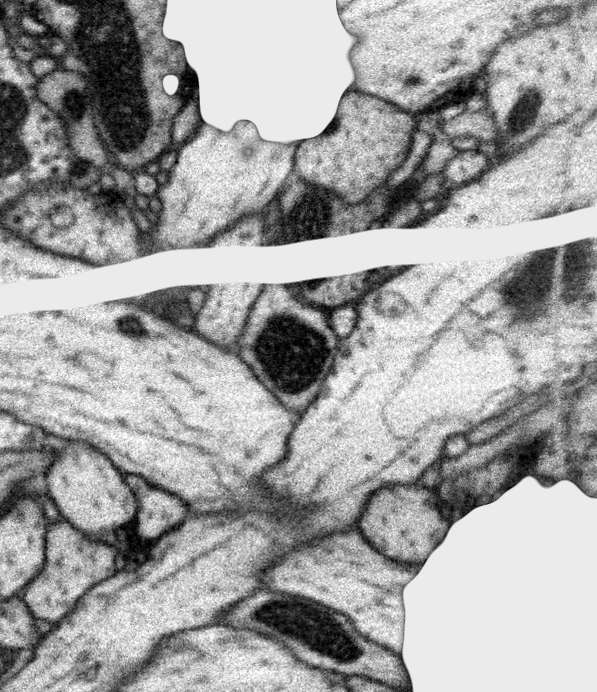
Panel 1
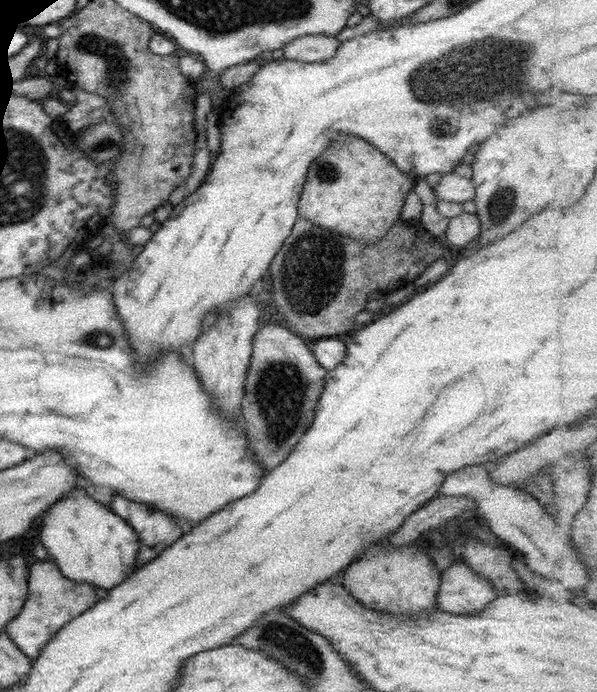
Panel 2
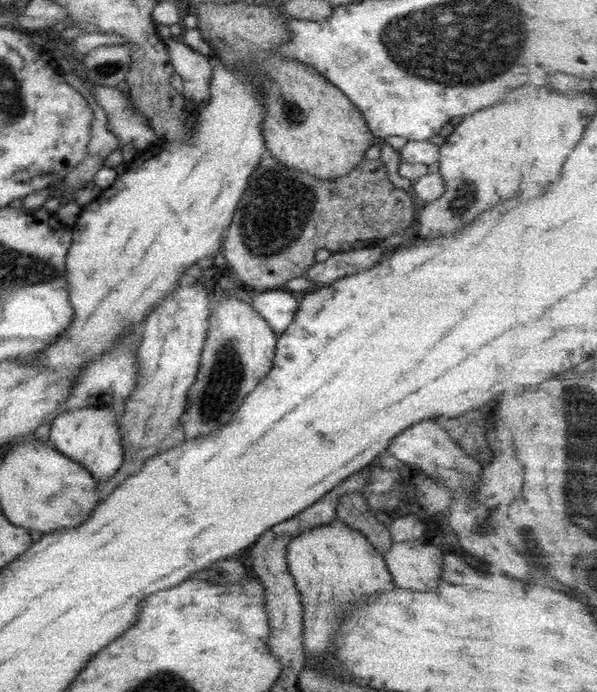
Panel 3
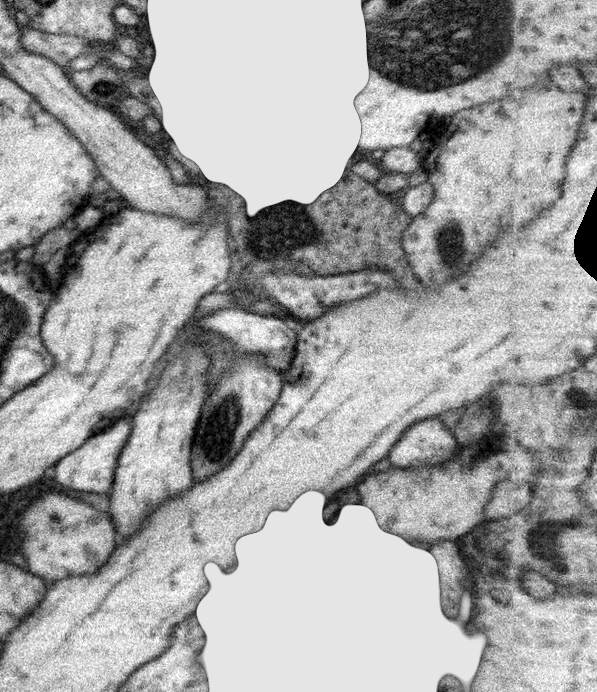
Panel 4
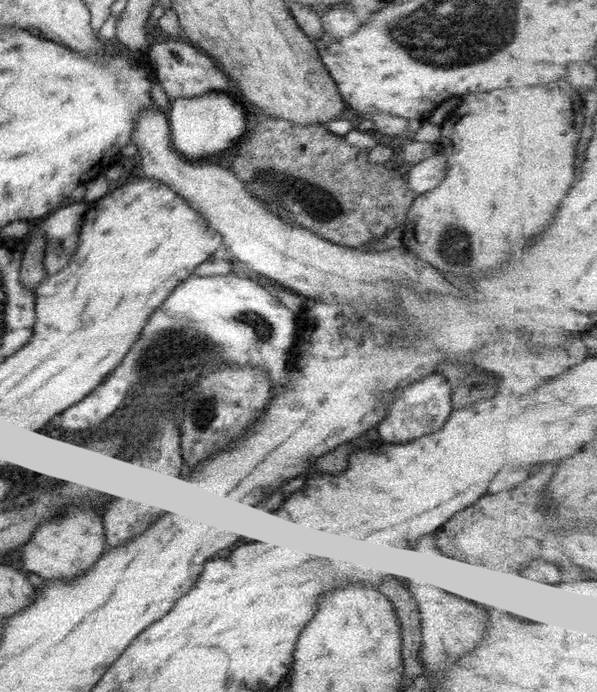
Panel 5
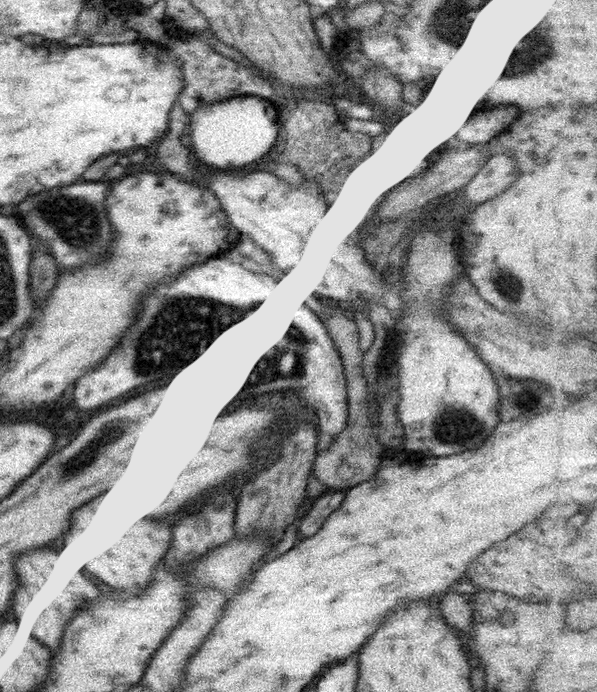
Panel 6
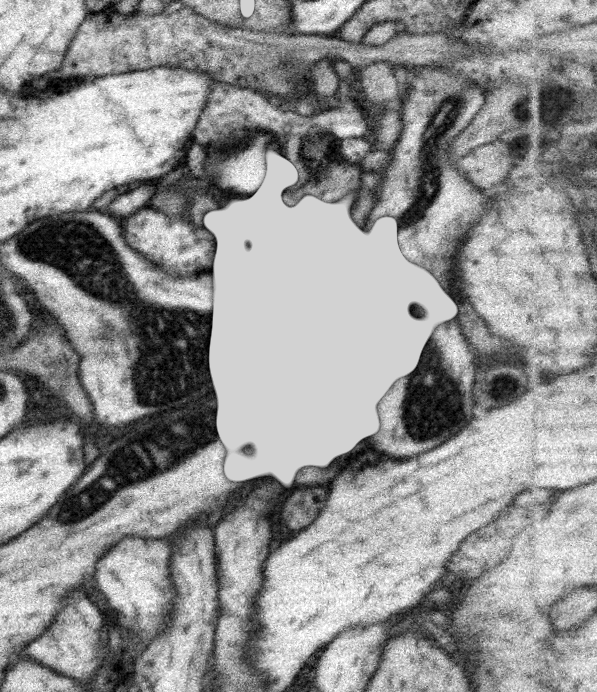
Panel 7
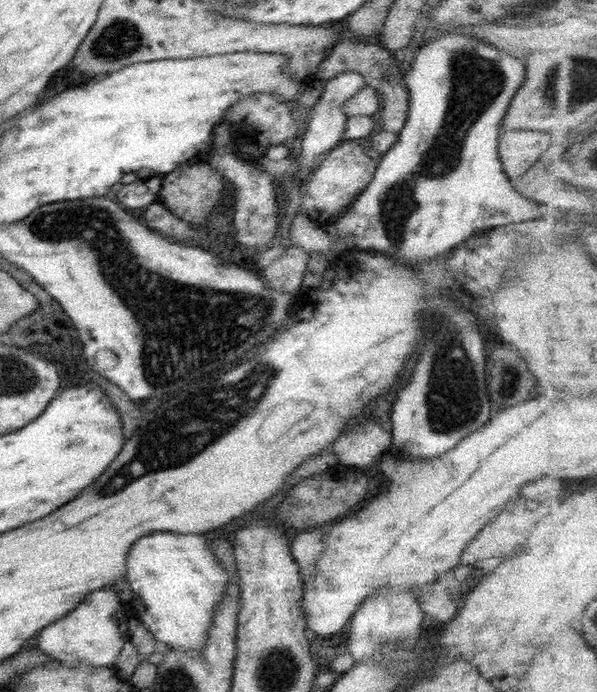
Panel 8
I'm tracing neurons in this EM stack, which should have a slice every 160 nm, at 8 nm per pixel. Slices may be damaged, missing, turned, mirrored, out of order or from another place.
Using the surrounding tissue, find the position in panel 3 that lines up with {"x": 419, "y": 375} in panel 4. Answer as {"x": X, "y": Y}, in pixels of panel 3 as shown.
{"x": 423, "y": 361}

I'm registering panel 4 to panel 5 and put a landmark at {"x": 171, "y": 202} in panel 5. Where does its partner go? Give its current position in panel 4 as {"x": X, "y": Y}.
{"x": 174, "y": 236}

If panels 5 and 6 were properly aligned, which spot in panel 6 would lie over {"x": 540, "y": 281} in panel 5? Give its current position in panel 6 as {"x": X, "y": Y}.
{"x": 580, "y": 291}

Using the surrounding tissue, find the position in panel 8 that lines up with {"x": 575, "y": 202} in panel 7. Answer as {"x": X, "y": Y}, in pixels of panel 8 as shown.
{"x": 593, "y": 200}

